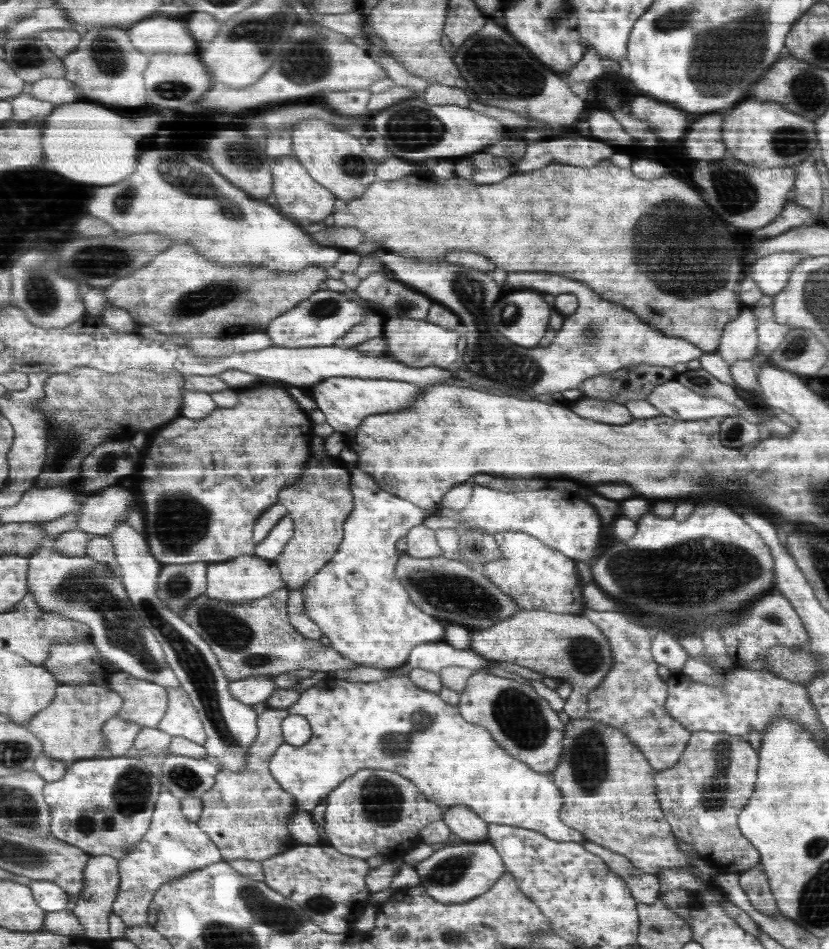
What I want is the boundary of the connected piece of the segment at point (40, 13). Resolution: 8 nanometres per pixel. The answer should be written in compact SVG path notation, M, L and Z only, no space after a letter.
M53 4L47 8L40 8L30 16L10 28L8 37L11 40L18 40L20 38L28 38L28 36L38 36L44 31L54 29L70 29L76 28L74 22L68 18L66 10L60 8L58 4Z

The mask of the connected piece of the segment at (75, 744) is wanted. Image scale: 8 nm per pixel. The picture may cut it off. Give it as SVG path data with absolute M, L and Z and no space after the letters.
M90 683L88 685L64 685L57 688L57 697L48 709L43 710L32 722L28 722L28 728L39 739L42 739L45 747L45 755L64 760L68 764L74 764L83 759L94 759L106 756L109 750L108 735L104 733L104 726L114 716L118 715L124 706L124 696L116 692L110 685L97 685Z

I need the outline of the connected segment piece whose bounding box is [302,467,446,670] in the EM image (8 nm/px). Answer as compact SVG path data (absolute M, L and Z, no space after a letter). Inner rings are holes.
M357 467L352 491L354 508L344 524L343 542L332 560L304 586L304 612L344 658L360 666L398 669L408 662L416 645L442 642L438 638L446 632L442 622L413 603L396 574L400 556L396 544L432 511L390 494Z

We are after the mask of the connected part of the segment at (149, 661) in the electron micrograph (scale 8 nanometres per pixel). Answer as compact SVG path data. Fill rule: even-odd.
M43 546L30 556L28 572L30 591L50 613L62 613L92 626L98 652L120 671L150 680L168 688L182 686L182 681L168 662L160 639L146 625L136 610L125 586L120 566L94 560L90 556L66 556Z

